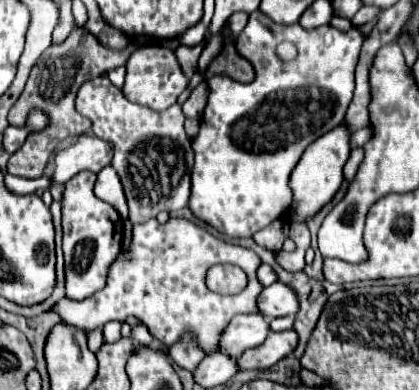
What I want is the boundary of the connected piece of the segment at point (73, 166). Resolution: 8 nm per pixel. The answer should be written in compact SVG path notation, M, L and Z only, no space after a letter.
M85 132L69 148L63 148L55 154L55 170L51 176L53 184L65 184L75 174L89 170L99 172L113 158L113 146L99 140L95 134Z

